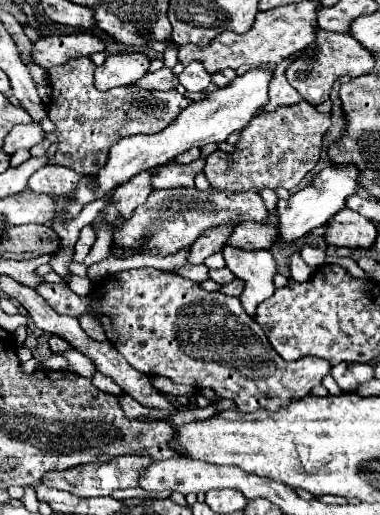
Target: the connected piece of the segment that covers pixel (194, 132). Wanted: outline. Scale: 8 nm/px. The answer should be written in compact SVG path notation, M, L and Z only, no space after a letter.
M252 69L246 75L236 77L234 83L230 83L230 87L218 89L214 93L208 93L208 97L202 101L190 103L190 107L186 107L182 111L182 115L178 115L178 119L174 119L174 123L170 123L170 127L166 127L166 131L160 131L154 135L132 135L132 137L120 139L118 143L114 143L110 147L106 163L96 173L86 175L76 185L76 191L72 195L56 197L54 219L68 223L84 209L86 203L102 199L112 189L128 183L140 171L146 171L150 167L158 167L158 163L170 163L176 155L188 151L190 147L204 147L208 143L226 141L226 137L230 133L244 129L250 123L250 119L268 103L270 79L272 79L272 73L268 73L264 69Z

